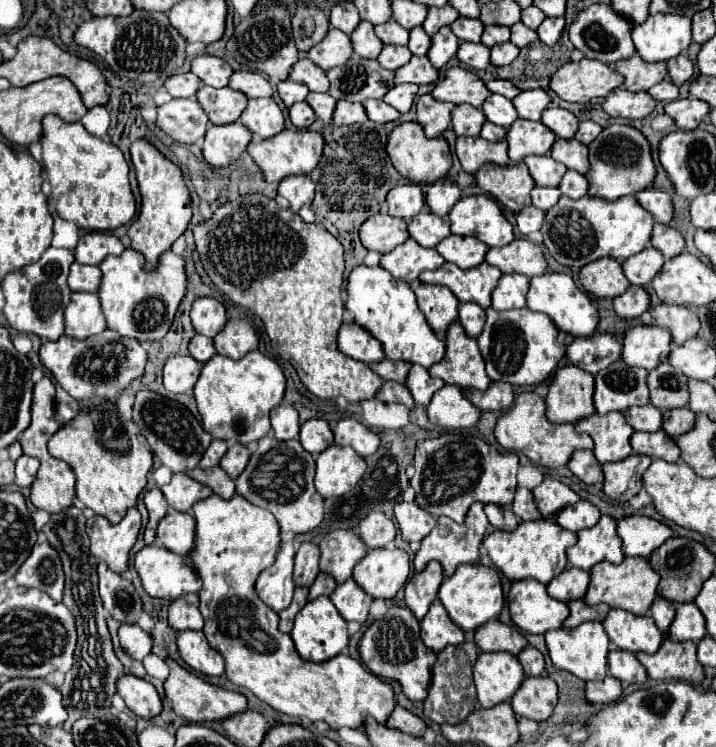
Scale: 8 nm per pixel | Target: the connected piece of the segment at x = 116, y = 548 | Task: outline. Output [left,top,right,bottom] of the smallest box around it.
[86,508,140,572]

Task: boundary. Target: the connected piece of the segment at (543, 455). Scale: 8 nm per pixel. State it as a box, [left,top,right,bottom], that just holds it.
[494,392,594,468]

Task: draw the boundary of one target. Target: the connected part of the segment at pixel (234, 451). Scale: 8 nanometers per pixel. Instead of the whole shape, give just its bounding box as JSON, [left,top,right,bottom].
[220,444,250,480]

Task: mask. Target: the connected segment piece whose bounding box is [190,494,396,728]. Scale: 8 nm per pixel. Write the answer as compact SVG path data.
M212 494L210 498L194 504L194 518L196 518L196 540L194 548L190 550L190 560L202 578L202 590L198 592L200 598L200 612L204 616L204 634L208 644L218 650L226 660L226 678L236 684L244 686L250 692L254 692L262 702L272 706L274 710L308 718L310 722L326 722L330 728L358 728L364 724L364 716L370 714L380 724L386 722L390 712L396 706L394 692L388 682L376 678L372 672L368 672L360 662L346 654L338 654L326 662L312 664L308 660L302 660L298 652L294 650L294 642L290 634L282 634L278 630L278 614L270 610L256 594L254 584L262 570L274 564L274 556L280 546L280 528L276 518L262 510L242 496L234 496L230 500L222 500L220 496Z

